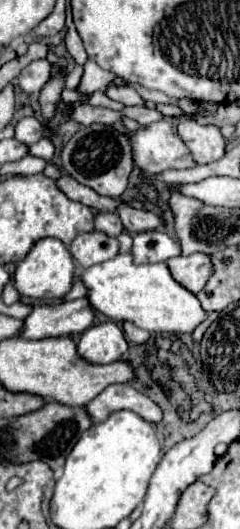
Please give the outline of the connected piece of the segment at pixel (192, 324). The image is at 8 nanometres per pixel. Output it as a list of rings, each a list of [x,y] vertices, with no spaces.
[[[117,255],[103,265],[89,267],[81,273],[89,293],[91,305],[101,311],[103,315],[111,317],[117,323],[131,321],[133,325],[149,331],[149,333],[173,333],[173,335],[187,335],[193,333],[199,323],[205,321],[207,313],[199,305],[199,299],[189,289],[183,289],[167,269],[165,263],[155,265],[135,265],[133,257]]]

